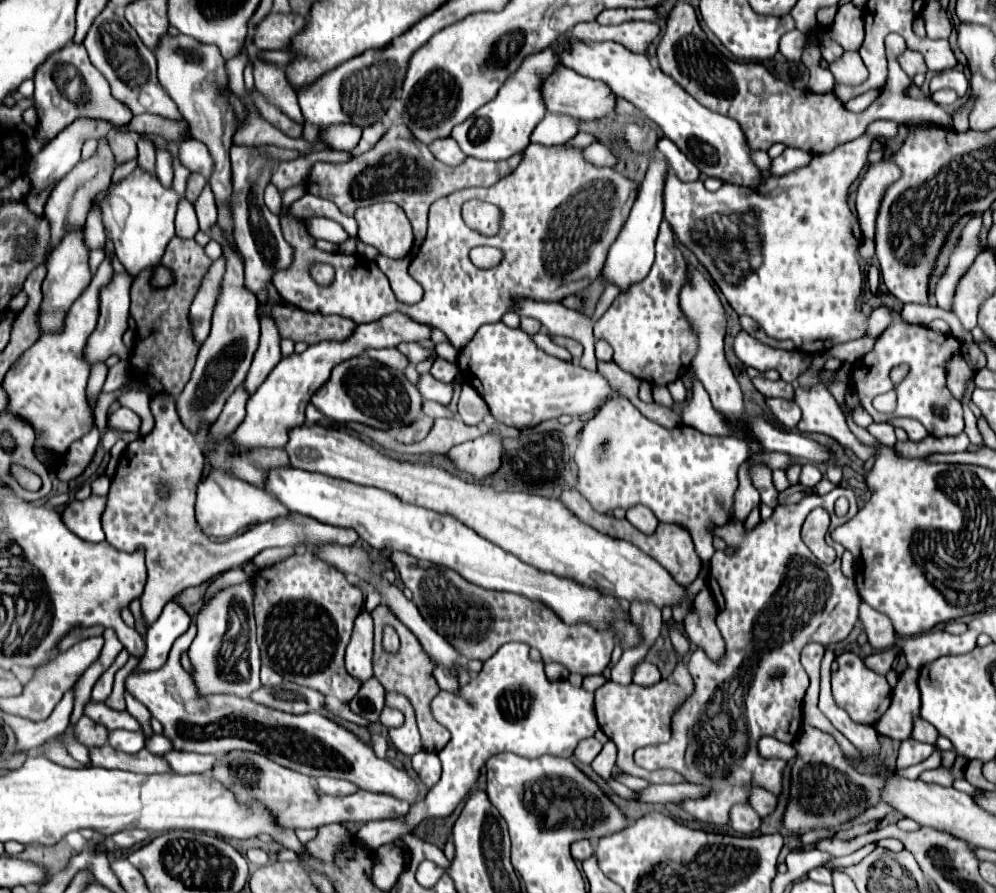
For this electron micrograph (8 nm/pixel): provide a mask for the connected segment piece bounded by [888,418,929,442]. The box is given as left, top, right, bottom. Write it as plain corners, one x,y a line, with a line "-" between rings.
897,418
888,422
893,427
899,427
904,429
911,441
921,441
929,435
925,427
917,420
909,418

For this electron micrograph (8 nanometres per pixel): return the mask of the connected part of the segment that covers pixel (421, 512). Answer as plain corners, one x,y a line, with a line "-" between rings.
276,467
270,469
264,487
284,503
292,513
300,513
322,523
352,529
358,533
362,541
380,551
402,551
406,555
416,557
418,561
430,561
434,565
448,567
456,571
460,577
488,591
506,591
522,595
530,601
538,601
552,609
566,625
586,623
596,631
612,629
616,643
622,649
632,649
642,645
642,629
632,623
630,613
622,609
622,605
610,597
602,595
598,589
580,585
574,579
558,577
548,571
540,571
516,555
504,551
496,543
490,543
484,537
478,537
470,527
460,523
452,515
436,513
426,507
410,505
396,495
376,489
352,485
348,481
340,481
334,477
326,477
322,473
310,473
294,467

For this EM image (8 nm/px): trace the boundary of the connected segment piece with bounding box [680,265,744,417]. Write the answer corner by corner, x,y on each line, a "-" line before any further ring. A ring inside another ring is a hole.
688,265
686,283
680,289
680,309
682,309
684,317
690,321
692,331
698,337
698,351
690,365
692,371
702,381
704,389
710,395
712,405
716,405
716,409
720,409
720,413
728,413
728,417
740,417
740,413
744,413
742,391
740,391
740,385
738,385
726,357
724,357
726,313
724,313
724,307
714,291
714,287
710,285
710,281
706,281
706,277
692,265

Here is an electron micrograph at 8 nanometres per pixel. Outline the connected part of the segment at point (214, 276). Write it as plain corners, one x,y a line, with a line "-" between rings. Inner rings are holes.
220,257
210,265
190,307
190,327
192,327
194,341
198,345
202,345
206,335
210,333
210,317
216,303
216,289
220,287
222,273
224,273
224,257

